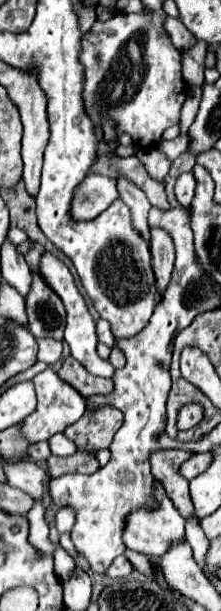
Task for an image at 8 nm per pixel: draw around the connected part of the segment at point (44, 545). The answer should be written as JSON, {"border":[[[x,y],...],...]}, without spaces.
{"border":[[[37,501],[35,507],[31,509],[31,513],[27,515],[29,519],[29,541],[35,545],[35,549],[43,551],[43,553],[53,553],[57,549],[57,545],[49,539],[49,529],[43,517],[43,505]]]}

